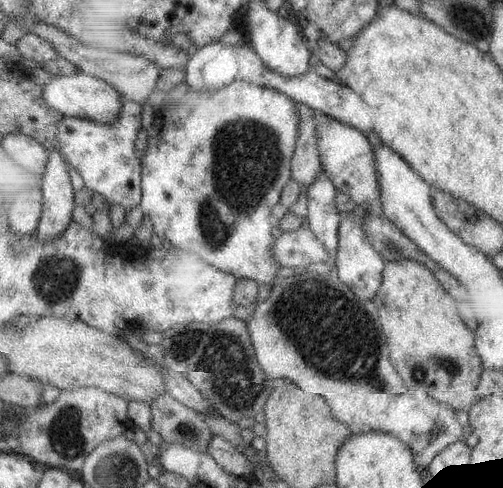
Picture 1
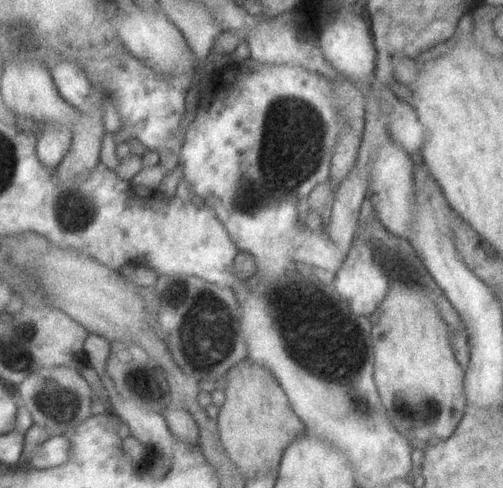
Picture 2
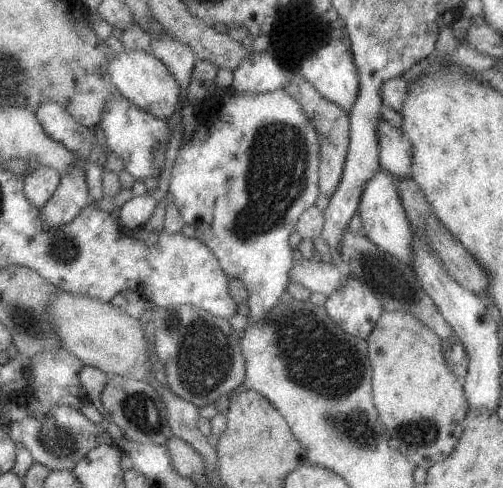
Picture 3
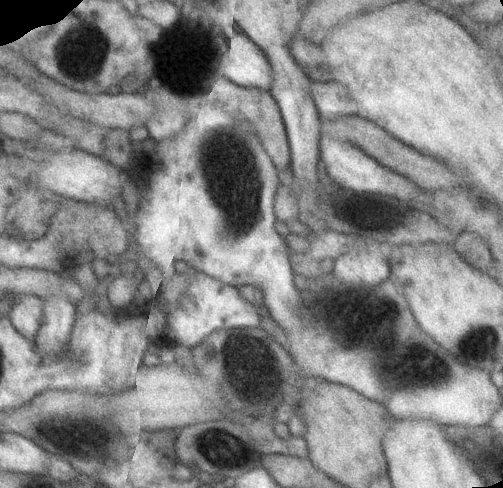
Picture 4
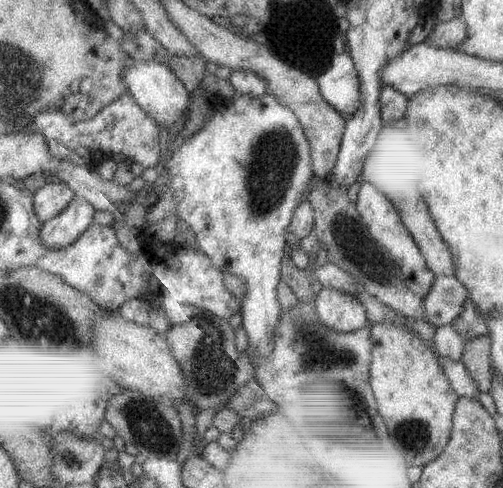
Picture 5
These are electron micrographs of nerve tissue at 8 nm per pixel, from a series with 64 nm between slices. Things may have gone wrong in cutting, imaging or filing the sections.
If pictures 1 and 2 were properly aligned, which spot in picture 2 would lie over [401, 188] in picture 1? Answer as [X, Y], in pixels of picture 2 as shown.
[428, 212]

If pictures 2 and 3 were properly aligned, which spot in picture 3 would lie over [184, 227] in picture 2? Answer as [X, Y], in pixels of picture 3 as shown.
[175, 256]

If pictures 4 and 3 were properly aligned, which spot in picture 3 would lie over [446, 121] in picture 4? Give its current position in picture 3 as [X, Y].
[491, 225]

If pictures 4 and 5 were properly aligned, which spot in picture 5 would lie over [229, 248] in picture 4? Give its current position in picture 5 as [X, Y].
[234, 232]

